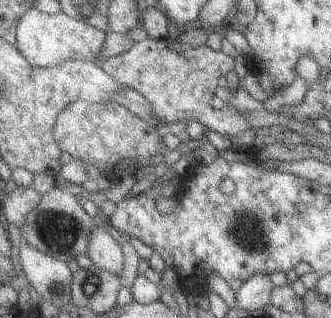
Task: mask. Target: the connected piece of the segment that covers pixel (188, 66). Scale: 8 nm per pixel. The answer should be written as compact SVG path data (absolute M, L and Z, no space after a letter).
M146 38L136 42L130 51L104 59L100 66L120 83L147 97L154 115L161 119L161 123L167 125L182 119L196 120L205 129L233 138L252 127L249 115L246 119L235 108L226 106L221 110L214 109L210 105L210 97L214 95L214 89L223 80L225 73L233 69L234 63L236 61L230 55L221 50L215 51L206 44L190 47L178 38Z

